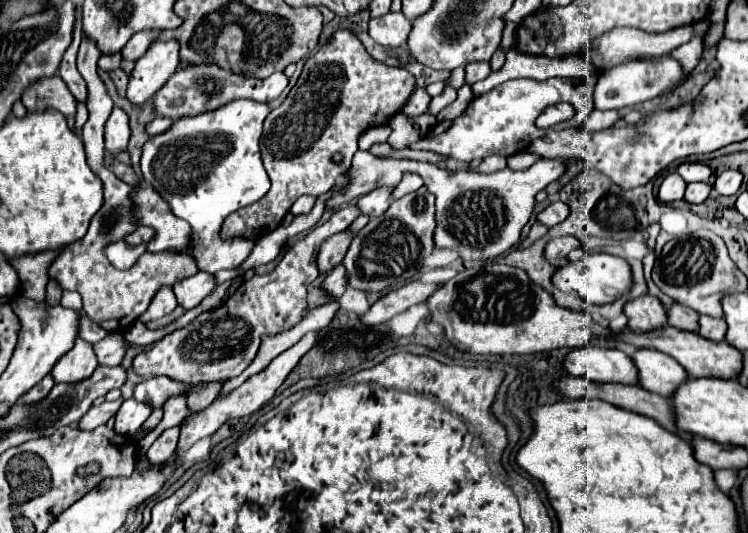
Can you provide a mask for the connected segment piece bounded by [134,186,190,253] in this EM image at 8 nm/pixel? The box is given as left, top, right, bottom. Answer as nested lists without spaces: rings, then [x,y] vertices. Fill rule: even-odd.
[[[136,186],[134,200],[138,206],[138,220],[140,224],[152,226],[156,234],[148,243],[147,251],[160,252],[168,248],[176,248],[180,252],[188,246],[188,234],[190,224],[176,218],[168,204],[158,196],[158,192],[152,190],[152,186]]]

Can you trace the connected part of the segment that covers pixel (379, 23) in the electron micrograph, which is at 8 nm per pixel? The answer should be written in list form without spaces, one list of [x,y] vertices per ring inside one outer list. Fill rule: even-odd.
[[[402,12],[384,14],[382,18],[370,20],[368,34],[382,46],[398,48],[406,44],[406,36],[412,30],[412,20],[408,20]]]

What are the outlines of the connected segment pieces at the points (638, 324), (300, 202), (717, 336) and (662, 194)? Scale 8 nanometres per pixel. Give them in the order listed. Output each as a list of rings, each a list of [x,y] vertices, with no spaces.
[[[650,294],[626,302],[624,314],[632,330],[654,330],[666,322],[666,310],[662,302]]]
[[[300,196],[300,198],[298,198],[294,204],[292,204],[290,212],[292,212],[294,216],[300,216],[300,214],[308,214],[308,212],[312,210],[314,202],[316,202],[316,198],[314,198],[314,196]]]
[[[698,316],[698,334],[714,340],[714,342],[722,342],[724,334],[726,334],[726,322],[724,318],[710,318],[710,316]]]
[[[668,174],[660,186],[658,198],[666,204],[674,202],[674,200],[682,200],[684,198],[684,190],[686,190],[686,182],[680,178],[680,174]]]

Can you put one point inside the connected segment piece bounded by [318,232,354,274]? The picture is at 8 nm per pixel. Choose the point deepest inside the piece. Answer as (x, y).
(331, 253)

